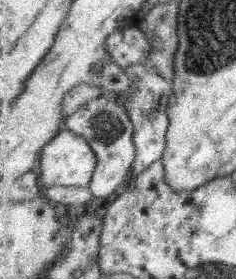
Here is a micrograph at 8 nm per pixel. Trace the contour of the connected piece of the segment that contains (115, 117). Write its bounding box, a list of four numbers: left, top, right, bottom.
[63,95,137,199]

